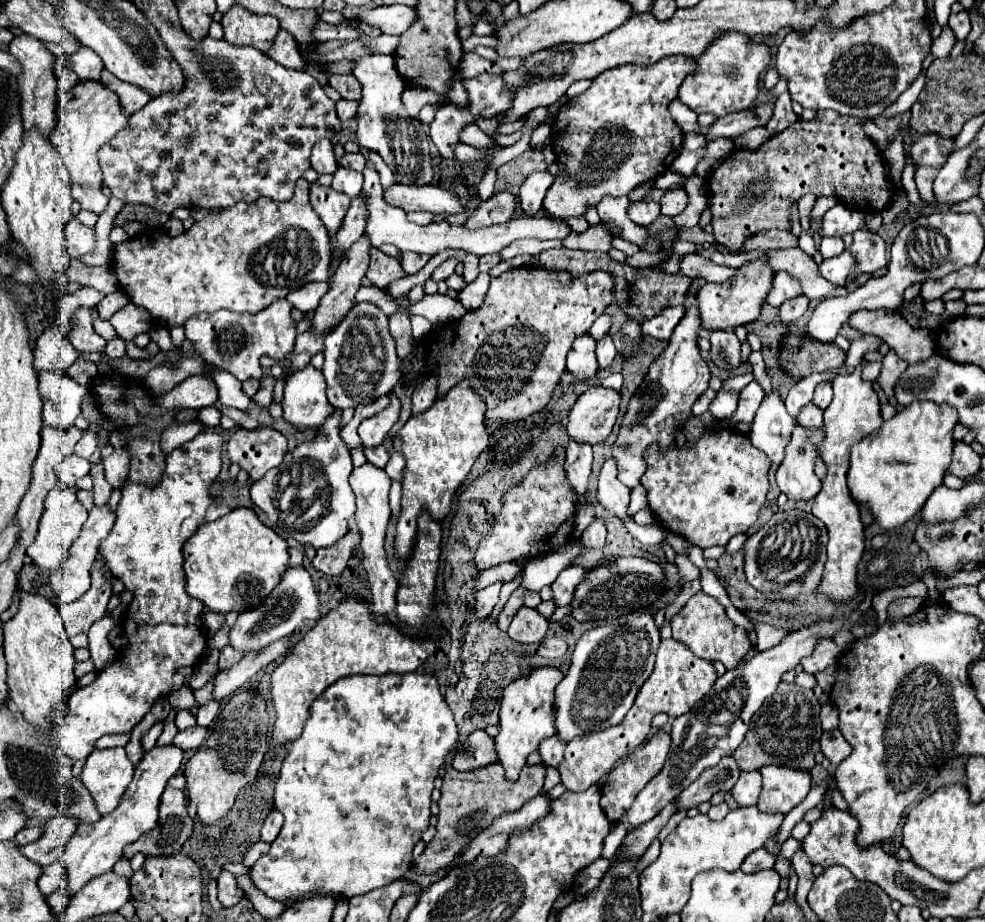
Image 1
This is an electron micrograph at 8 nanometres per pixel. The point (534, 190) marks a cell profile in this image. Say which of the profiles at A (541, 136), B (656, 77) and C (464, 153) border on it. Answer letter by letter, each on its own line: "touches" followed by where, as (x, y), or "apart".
A: apart
B: touches (546, 193)
C: apart

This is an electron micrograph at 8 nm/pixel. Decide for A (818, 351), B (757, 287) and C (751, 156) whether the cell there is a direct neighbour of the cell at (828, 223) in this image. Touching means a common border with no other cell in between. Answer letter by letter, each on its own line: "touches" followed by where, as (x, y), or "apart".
A: apart
B: apart
C: touches (854, 206)

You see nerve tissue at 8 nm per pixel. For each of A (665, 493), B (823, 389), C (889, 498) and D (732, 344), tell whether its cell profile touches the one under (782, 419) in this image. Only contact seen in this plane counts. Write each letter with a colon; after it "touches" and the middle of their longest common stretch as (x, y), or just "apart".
A: touches (758, 449)
B: apart
C: apart
D: apart

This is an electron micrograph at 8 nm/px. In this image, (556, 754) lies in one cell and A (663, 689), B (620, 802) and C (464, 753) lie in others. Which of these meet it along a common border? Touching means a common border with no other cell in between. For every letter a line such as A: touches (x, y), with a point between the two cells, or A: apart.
A: touches (563, 756)
B: apart
C: apart

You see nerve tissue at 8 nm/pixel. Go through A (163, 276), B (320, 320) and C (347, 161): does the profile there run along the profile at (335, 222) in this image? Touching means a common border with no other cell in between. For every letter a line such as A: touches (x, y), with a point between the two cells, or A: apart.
A: touches (325, 229)
B: touches (336, 269)
C: apart

